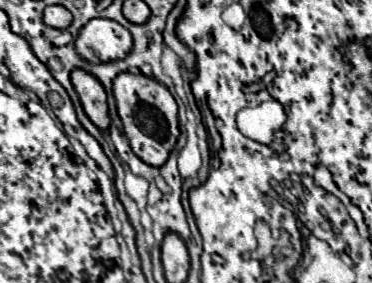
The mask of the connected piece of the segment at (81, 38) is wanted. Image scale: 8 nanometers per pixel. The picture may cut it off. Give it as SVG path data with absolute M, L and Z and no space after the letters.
M93 18L87 22L75 40L75 52L93 64L121 60L131 48L133 38L129 30L107 18Z

